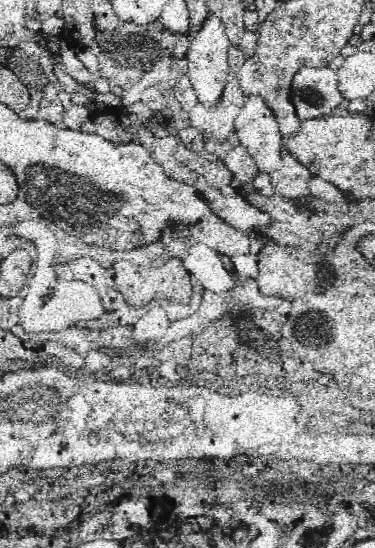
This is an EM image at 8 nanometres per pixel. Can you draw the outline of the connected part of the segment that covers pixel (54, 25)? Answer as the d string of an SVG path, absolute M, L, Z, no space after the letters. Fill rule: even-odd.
M58 17L44 19L44 21L42 21L42 31L48 35L60 34L63 27L64 21L58 19Z

